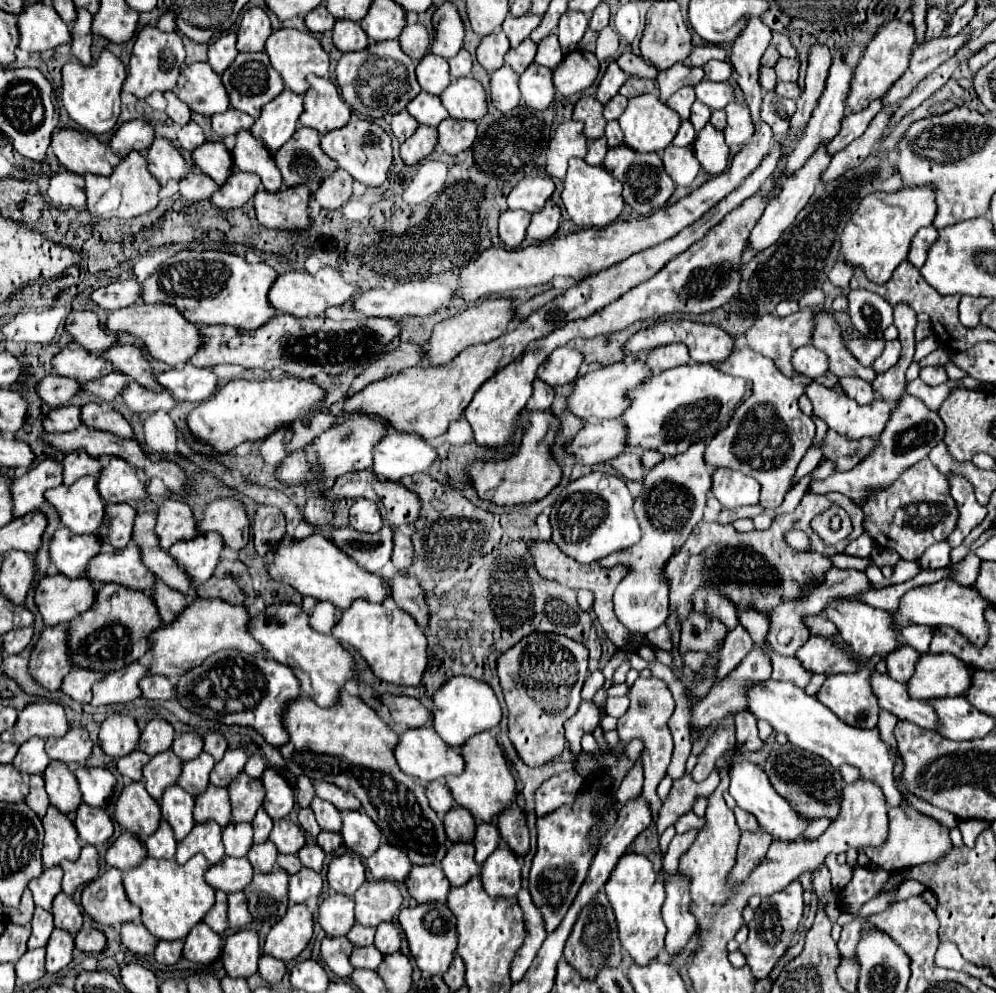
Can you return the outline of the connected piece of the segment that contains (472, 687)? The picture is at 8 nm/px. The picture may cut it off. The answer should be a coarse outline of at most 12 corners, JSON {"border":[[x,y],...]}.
{"border":[[452,677],[434,693],[434,729],[452,747],[502,711],[488,683]]}

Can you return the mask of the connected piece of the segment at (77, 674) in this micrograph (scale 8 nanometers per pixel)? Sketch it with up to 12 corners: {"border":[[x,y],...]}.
{"border":[[82,667],[64,677],[60,689],[80,703],[90,703],[92,685],[104,671]]}

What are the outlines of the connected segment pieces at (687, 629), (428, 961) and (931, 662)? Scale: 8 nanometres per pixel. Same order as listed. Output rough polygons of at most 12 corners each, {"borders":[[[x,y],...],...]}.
{"borders":[[[690,613],[682,623],[680,655],[714,651],[728,629]],[[444,903],[398,915],[422,973],[444,975],[458,943]],[[922,655],[908,683],[914,699],[964,695],[970,667]]]}

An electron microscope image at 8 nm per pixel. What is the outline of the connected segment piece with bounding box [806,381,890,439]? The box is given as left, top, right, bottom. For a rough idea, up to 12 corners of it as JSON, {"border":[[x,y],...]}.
{"border":[[816,383],[814,413],[850,439],[878,437],[890,419],[884,399],[858,405]]}

